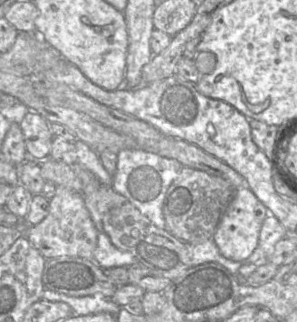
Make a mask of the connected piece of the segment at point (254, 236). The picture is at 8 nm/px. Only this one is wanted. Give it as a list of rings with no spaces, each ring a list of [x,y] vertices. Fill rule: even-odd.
[[[249,187],[235,189],[212,237],[221,255],[235,262],[247,259],[258,246],[260,230],[268,214],[268,209]]]

